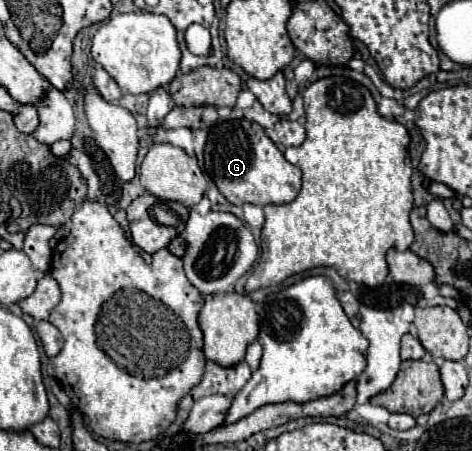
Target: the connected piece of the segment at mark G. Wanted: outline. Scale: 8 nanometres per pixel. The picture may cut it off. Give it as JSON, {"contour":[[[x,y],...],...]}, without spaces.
{"contour":[[[228,120],[216,124],[206,140],[204,162],[208,176],[214,180],[224,198],[236,206],[244,204],[242,210],[248,226],[262,228],[264,210],[260,206],[288,204],[296,198],[302,186],[300,170],[284,158],[276,144],[266,136],[264,128],[248,120]]]}

